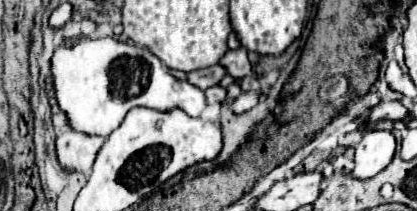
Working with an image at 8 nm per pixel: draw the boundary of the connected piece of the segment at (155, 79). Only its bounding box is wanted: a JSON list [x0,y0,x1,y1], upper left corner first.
[52,37,206,137]

